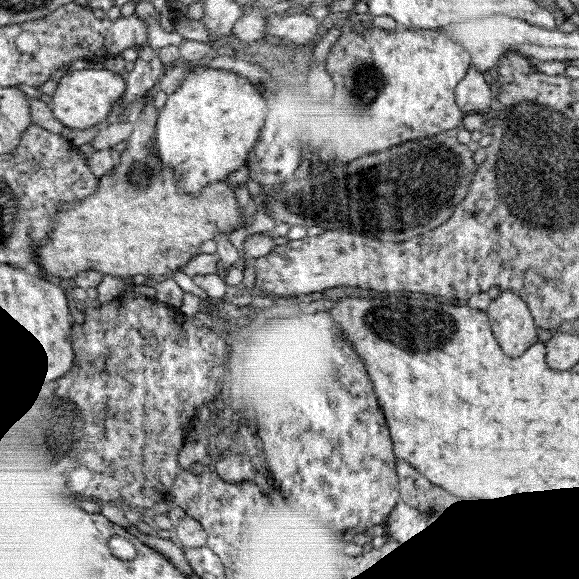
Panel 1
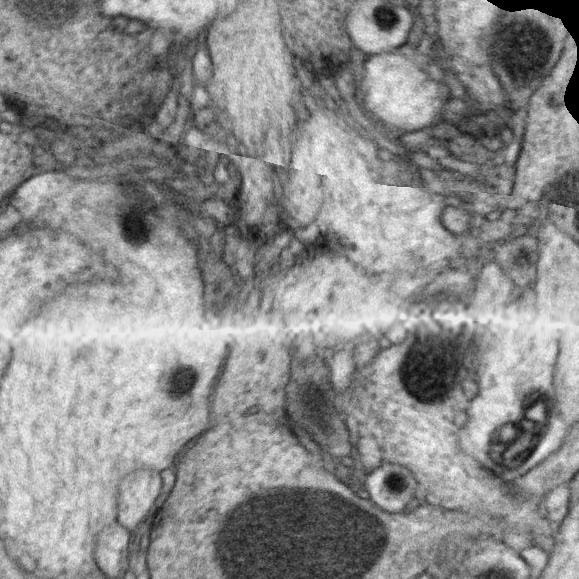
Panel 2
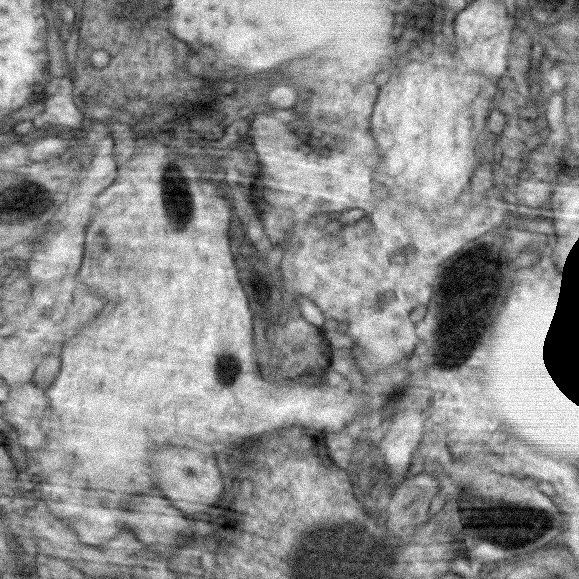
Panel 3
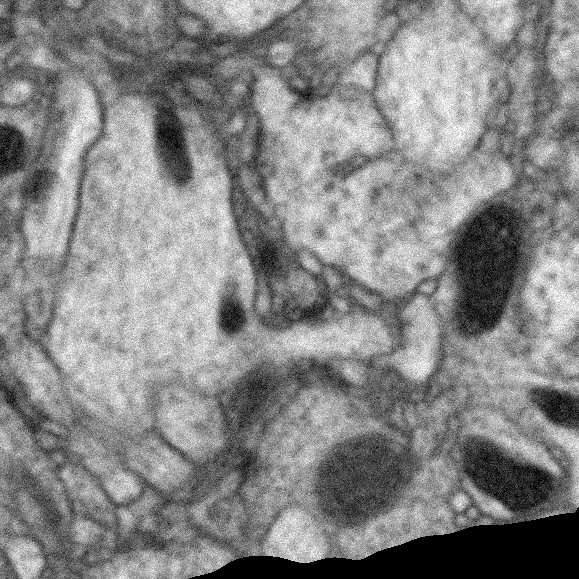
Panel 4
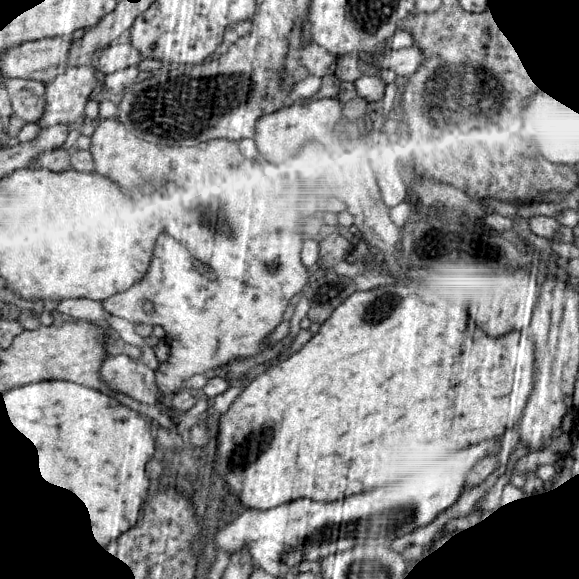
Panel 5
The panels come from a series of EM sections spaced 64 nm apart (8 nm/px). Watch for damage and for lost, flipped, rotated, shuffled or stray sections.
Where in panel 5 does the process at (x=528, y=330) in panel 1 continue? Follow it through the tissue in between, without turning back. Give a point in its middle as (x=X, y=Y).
(x=500, y=304)

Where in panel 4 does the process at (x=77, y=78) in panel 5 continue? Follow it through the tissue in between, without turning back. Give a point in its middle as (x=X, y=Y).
(x=546, y=154)

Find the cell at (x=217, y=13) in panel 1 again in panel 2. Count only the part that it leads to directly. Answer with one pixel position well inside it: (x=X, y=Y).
(x=373, y=204)

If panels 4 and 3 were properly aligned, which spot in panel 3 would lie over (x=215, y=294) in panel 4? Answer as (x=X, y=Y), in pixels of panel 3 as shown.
(x=211, y=338)

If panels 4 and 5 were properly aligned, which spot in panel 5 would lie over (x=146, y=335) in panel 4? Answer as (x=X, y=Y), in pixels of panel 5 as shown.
(x=450, y=361)

